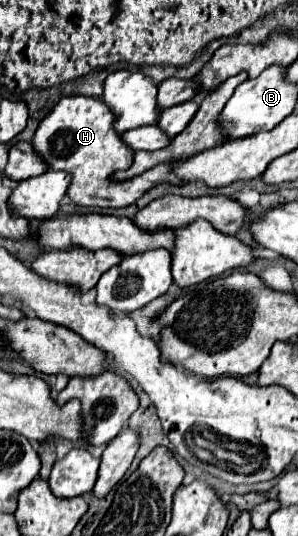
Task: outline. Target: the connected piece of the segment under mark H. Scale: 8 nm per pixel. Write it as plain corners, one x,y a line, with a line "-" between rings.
63,97
55,105
55,109
41,121
37,135
33,137
33,147
51,169
67,171
73,175
67,195
75,205
119,209
133,205
139,197
143,197
159,183
183,185
183,181
177,181
173,167
171,171
147,171
141,177
129,181
115,181
115,171
131,167
133,149
129,149
121,141
121,135
113,129
113,111
105,105
105,101
95,97

